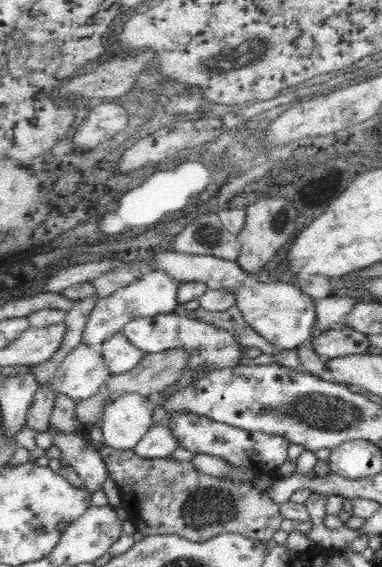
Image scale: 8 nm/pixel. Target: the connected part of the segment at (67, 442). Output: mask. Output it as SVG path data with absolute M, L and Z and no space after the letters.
M48 430L52 434L53 445L60 449L60 458L66 459L68 465L76 470L90 493L100 493L101 496L102 484L109 473L98 446L87 437L85 431L62 433Z

